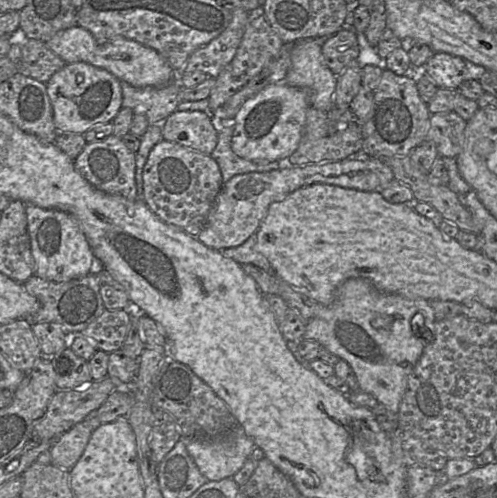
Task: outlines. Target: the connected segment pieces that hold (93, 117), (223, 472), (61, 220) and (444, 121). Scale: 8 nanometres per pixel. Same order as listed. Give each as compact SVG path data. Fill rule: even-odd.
M85 62L65 64L46 82L46 91L58 133L83 134L94 125L111 122L122 108L120 80L107 70Z
M239 423L226 436L189 439L185 444L199 471L209 481L232 478L256 447Z
M31 204L26 205L25 213L34 261L34 275L54 282L66 282L92 273L97 261L84 233L70 214Z
M453 111L431 114L426 140L435 145L440 156L455 158L463 150L465 127L466 121Z

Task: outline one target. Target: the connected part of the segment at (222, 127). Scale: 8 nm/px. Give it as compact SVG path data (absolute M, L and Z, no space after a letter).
M233 120L230 123L218 123L218 142L210 154L216 161L222 175L222 183L231 177L251 172L267 172L280 168L281 161L256 160L250 161L236 155L231 148Z

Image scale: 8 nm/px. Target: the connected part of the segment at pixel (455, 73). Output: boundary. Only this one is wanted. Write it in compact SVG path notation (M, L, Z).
M445 52L434 53L421 69L438 88L458 90L464 81L465 60Z

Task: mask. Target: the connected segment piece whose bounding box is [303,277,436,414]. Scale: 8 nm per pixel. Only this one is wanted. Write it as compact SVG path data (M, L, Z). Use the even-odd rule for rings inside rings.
M349 278L336 290L334 301L324 308L318 316L306 321L305 340L318 342L322 347L345 360L353 369L359 390L372 394L379 403L389 411L398 414L401 401L408 387L408 380L414 366L423 354L424 341L414 334L411 327L412 318L423 315L424 325L433 331L436 322L434 310L428 300L409 299L402 295L384 293L377 290L370 280L365 278Z

